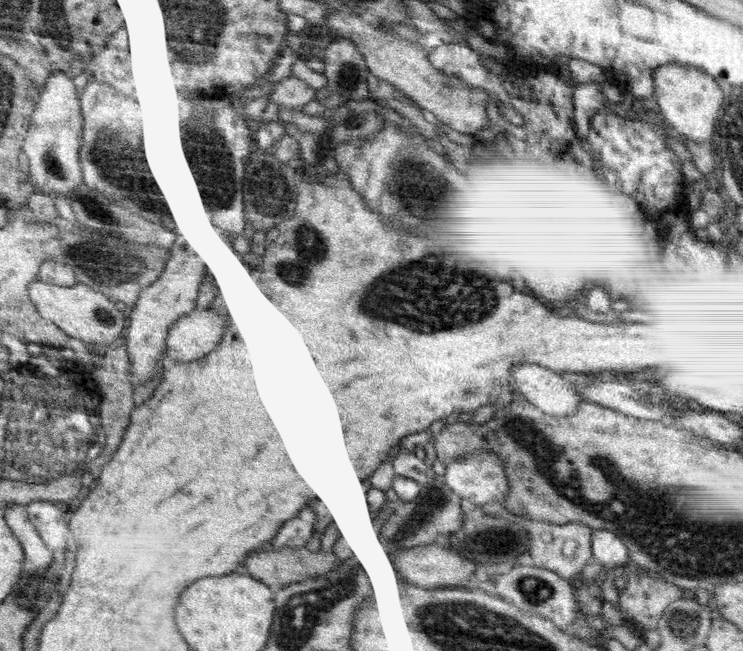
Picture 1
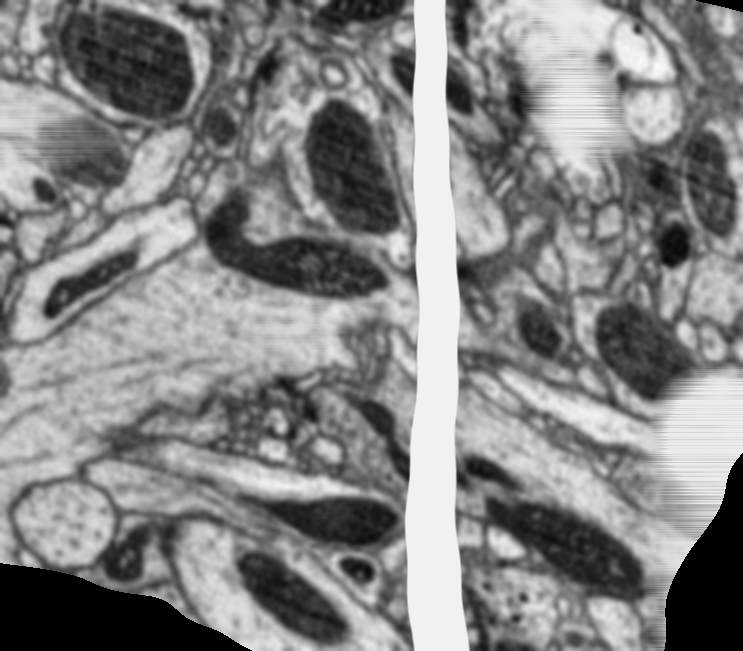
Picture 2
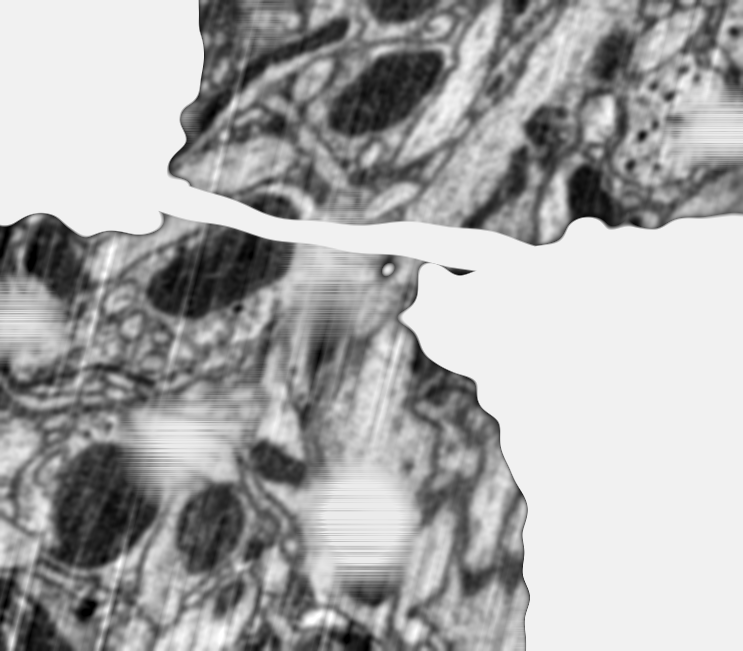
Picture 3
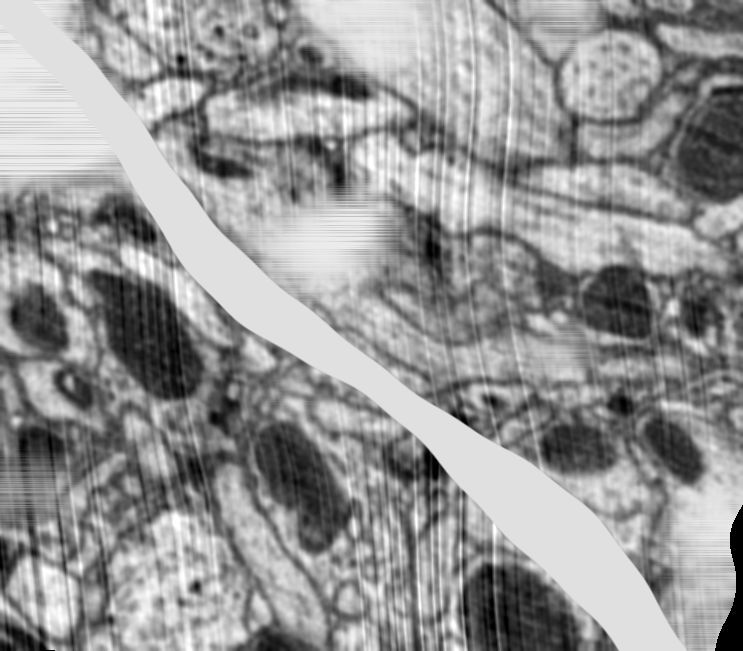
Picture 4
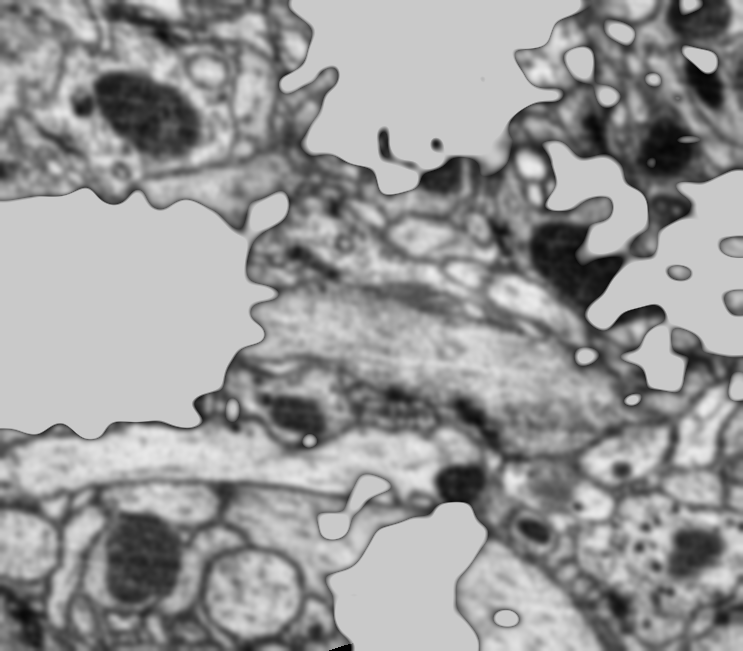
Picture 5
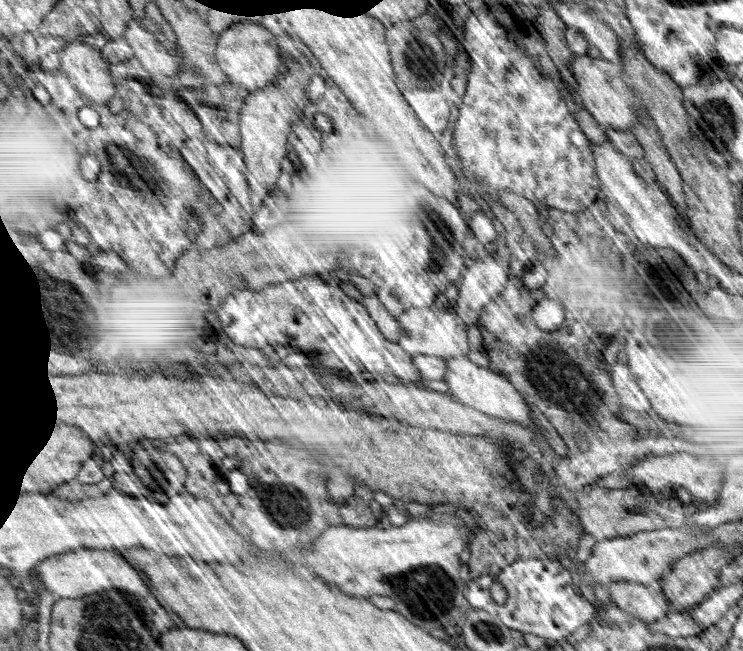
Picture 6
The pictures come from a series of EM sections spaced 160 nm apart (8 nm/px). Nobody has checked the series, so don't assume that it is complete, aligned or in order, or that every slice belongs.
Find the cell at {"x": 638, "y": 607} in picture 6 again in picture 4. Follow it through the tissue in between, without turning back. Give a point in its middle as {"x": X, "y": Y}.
{"x": 126, "y": 60}

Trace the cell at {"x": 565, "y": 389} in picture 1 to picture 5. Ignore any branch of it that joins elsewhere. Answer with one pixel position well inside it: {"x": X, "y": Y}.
{"x": 470, "y": 273}

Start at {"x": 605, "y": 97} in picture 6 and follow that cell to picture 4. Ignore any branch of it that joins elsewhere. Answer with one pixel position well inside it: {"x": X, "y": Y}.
{"x": 48, "y": 597}

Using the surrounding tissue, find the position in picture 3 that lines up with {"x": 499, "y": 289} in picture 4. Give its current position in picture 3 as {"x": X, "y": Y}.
{"x": 391, "y": 467}

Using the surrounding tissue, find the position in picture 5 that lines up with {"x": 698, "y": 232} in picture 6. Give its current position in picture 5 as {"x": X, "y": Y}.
{"x": 690, "y": 104}

